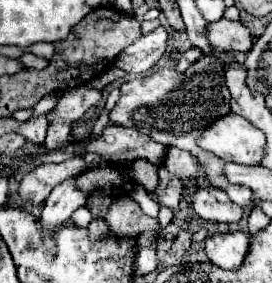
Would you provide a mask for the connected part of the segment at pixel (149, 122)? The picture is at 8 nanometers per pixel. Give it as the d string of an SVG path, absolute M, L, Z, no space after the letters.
M214 51L202 55L196 63L188 67L186 73L172 69L158 69L152 75L134 77L120 87L120 101L110 111L110 121L124 127L134 127L140 133L152 137L162 145L178 145L198 157L202 149L198 147L198 137L214 121L230 113L230 91L224 79L224 65L236 63L238 53L234 51Z

